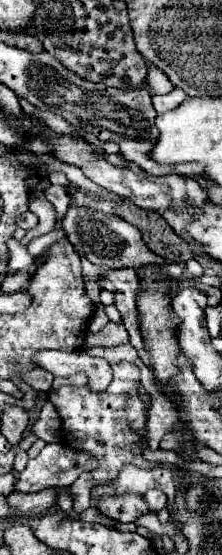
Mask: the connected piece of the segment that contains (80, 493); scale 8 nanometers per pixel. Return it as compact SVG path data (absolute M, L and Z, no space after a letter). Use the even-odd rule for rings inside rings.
M115 363L113 371L115 371L113 383L103 393L93 393L87 387L59 387L49 391L47 395L63 421L63 429L67 433L65 443L77 451L89 453L93 459L99 461L99 467L95 471L83 473L71 485L71 491L75 493L73 509L77 513L89 507L89 491L99 483L111 483L111 479L115 479L115 475L127 463L135 467L155 467L151 461L143 459L141 447L137 445L139 439L147 435L145 405L137 395L139 369L131 363Z

